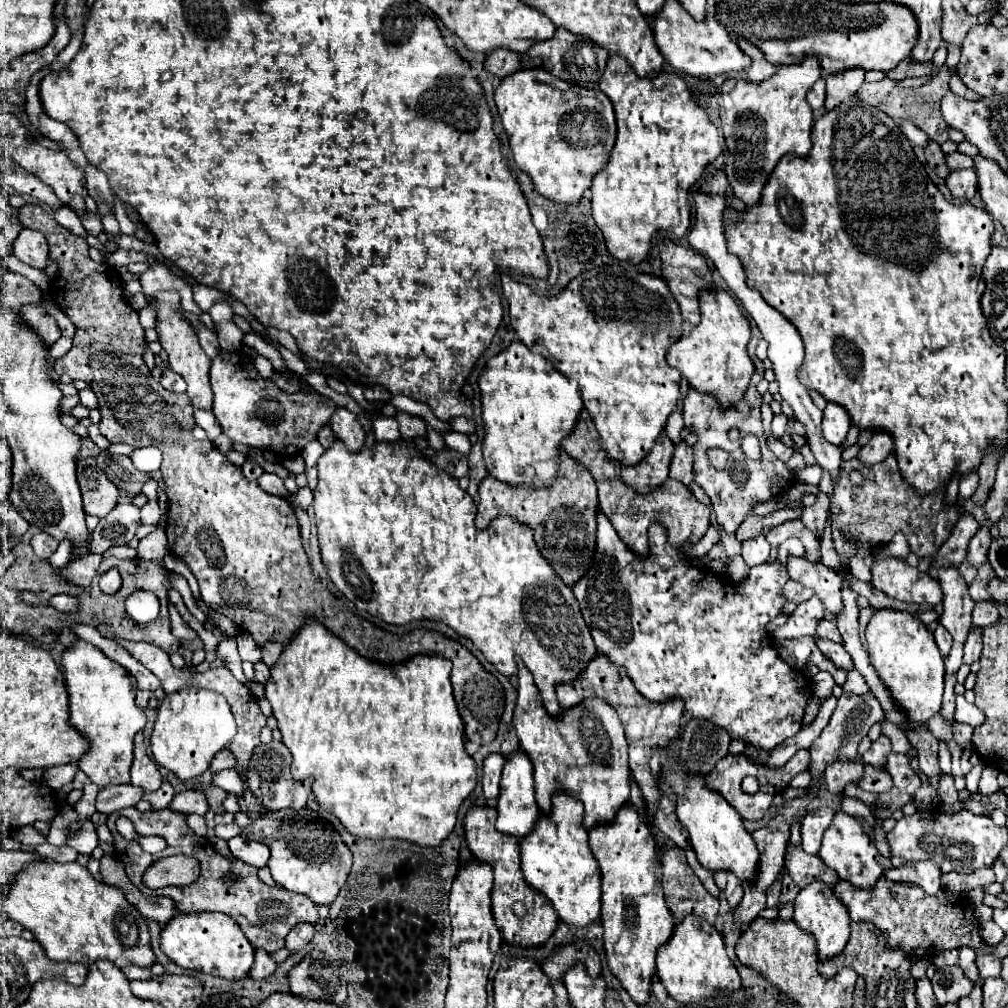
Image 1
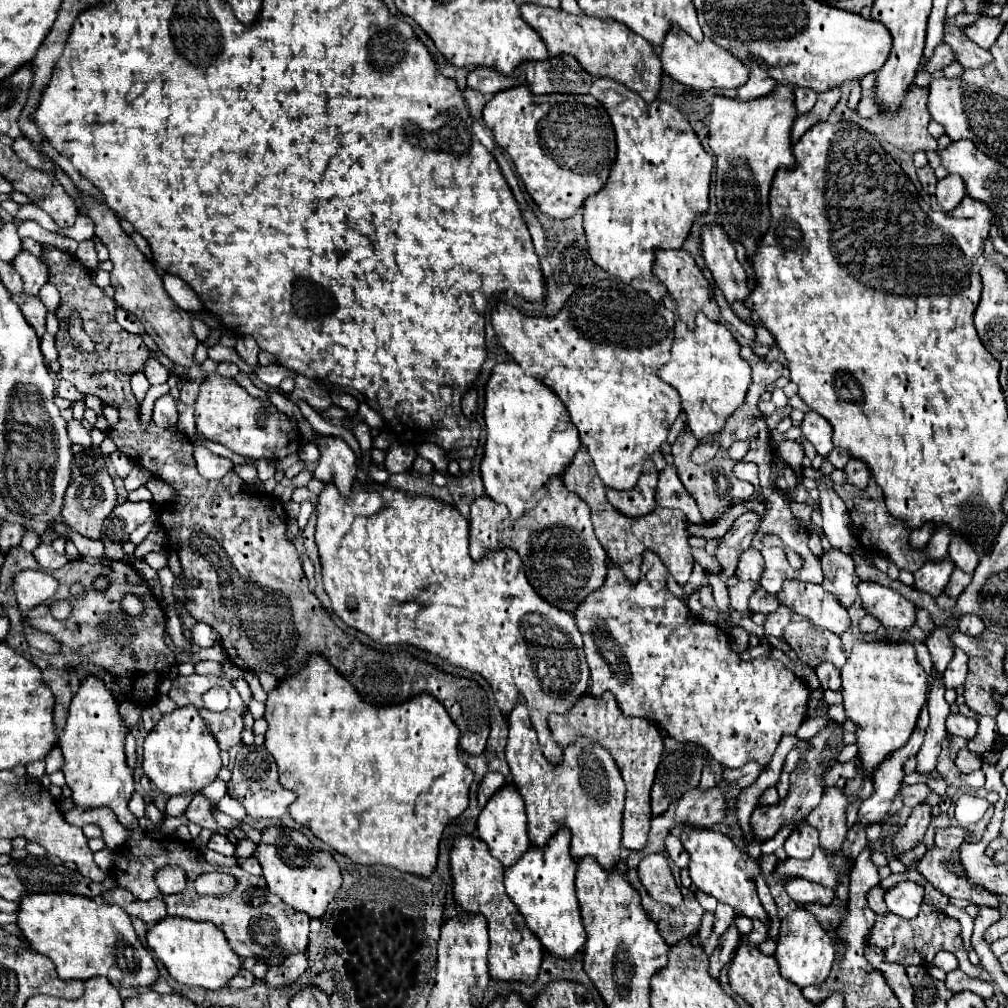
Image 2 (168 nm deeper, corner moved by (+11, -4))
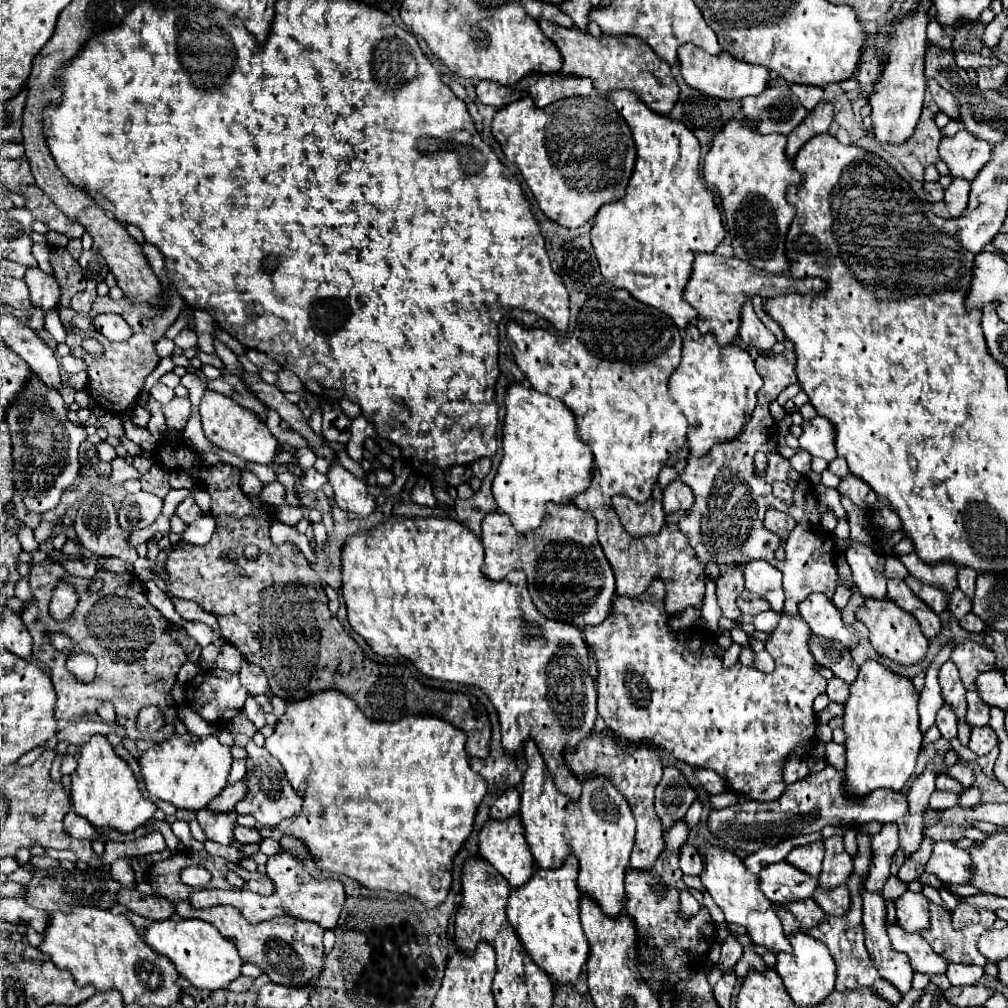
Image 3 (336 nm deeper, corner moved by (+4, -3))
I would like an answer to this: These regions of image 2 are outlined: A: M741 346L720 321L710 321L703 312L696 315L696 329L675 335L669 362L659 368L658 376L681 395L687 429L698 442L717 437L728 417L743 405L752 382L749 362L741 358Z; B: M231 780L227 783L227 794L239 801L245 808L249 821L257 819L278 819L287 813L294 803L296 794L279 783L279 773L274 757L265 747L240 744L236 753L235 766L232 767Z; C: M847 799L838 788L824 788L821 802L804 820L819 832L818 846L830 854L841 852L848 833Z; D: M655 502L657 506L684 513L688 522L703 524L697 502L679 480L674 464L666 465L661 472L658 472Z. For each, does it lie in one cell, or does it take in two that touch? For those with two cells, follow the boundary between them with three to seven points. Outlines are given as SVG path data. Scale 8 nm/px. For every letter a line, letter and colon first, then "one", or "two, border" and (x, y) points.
A: one
B: one
C: one
D: one

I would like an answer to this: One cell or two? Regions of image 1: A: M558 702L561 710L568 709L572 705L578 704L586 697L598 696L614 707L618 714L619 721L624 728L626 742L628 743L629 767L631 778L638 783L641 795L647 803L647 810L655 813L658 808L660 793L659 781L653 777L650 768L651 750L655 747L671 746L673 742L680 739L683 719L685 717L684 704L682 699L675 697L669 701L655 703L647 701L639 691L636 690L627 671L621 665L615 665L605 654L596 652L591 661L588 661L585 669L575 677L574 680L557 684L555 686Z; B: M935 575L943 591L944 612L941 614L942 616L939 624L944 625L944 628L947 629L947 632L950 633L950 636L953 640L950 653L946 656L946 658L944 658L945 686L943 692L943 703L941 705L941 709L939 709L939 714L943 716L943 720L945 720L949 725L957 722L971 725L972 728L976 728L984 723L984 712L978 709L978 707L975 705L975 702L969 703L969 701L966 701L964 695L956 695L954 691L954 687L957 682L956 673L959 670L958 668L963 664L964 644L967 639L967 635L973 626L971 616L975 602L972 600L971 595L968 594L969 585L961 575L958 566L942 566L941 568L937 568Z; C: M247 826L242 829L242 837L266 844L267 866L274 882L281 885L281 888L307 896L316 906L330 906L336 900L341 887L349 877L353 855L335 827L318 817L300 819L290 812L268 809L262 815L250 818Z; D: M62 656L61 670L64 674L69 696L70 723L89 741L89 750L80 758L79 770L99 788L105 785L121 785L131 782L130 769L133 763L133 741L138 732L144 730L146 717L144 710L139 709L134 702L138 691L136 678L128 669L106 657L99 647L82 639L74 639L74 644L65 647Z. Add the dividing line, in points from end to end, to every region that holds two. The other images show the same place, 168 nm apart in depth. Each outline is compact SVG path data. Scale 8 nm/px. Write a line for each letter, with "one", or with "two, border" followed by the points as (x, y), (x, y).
A: one
B: two, border (957, 695), (954, 698), (954, 722)
C: one
D: one

